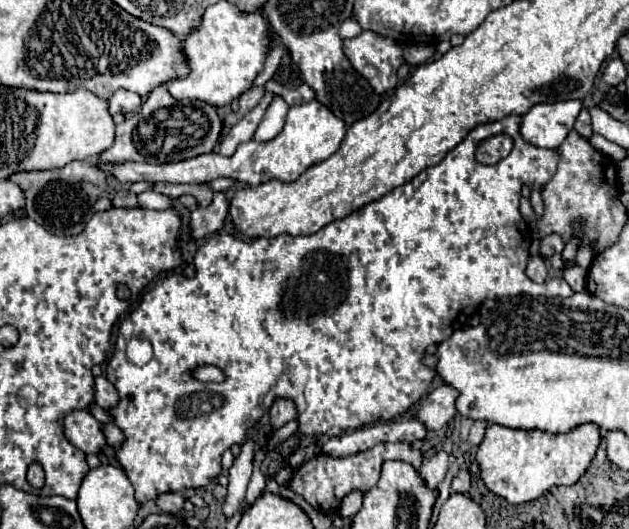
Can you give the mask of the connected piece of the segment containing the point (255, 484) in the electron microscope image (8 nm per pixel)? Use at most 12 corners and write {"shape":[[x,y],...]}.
{"shape":[[258,452],[254,460],[254,476],[246,491],[248,506],[256,500],[266,486],[260,472],[264,456]]}

